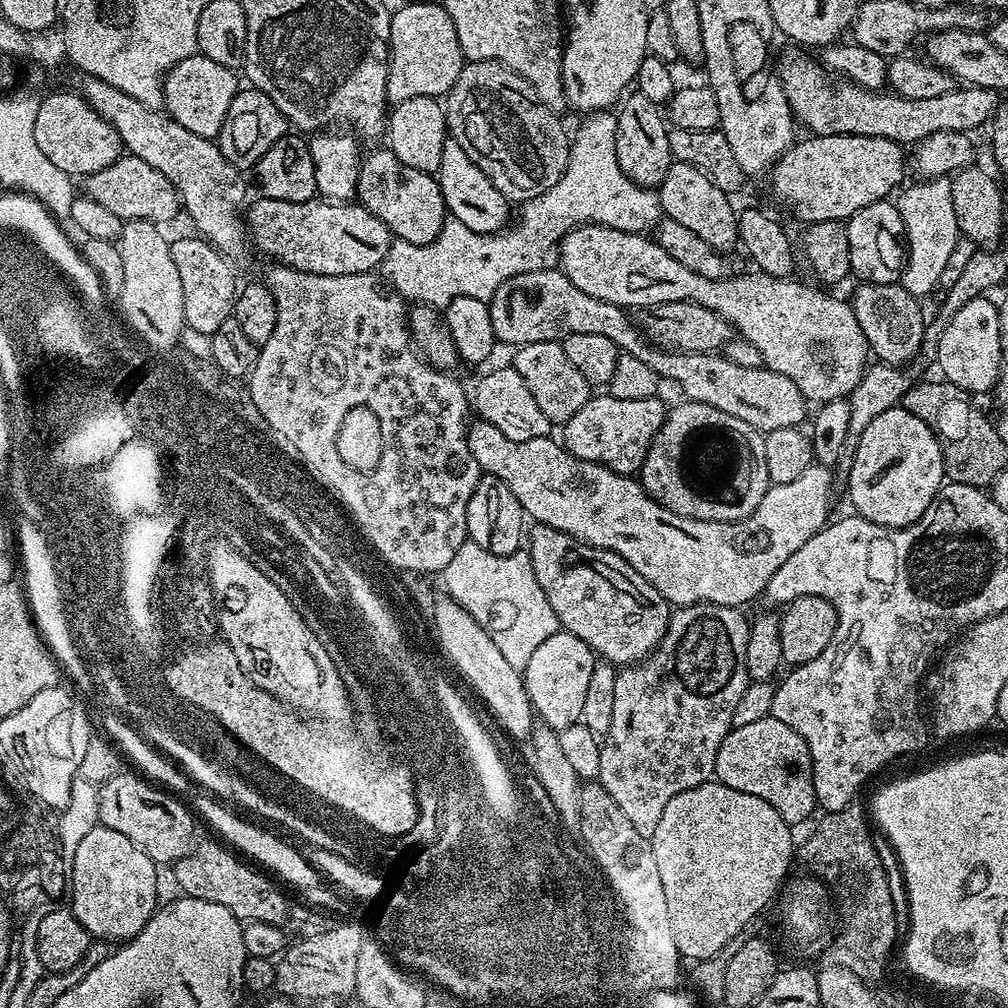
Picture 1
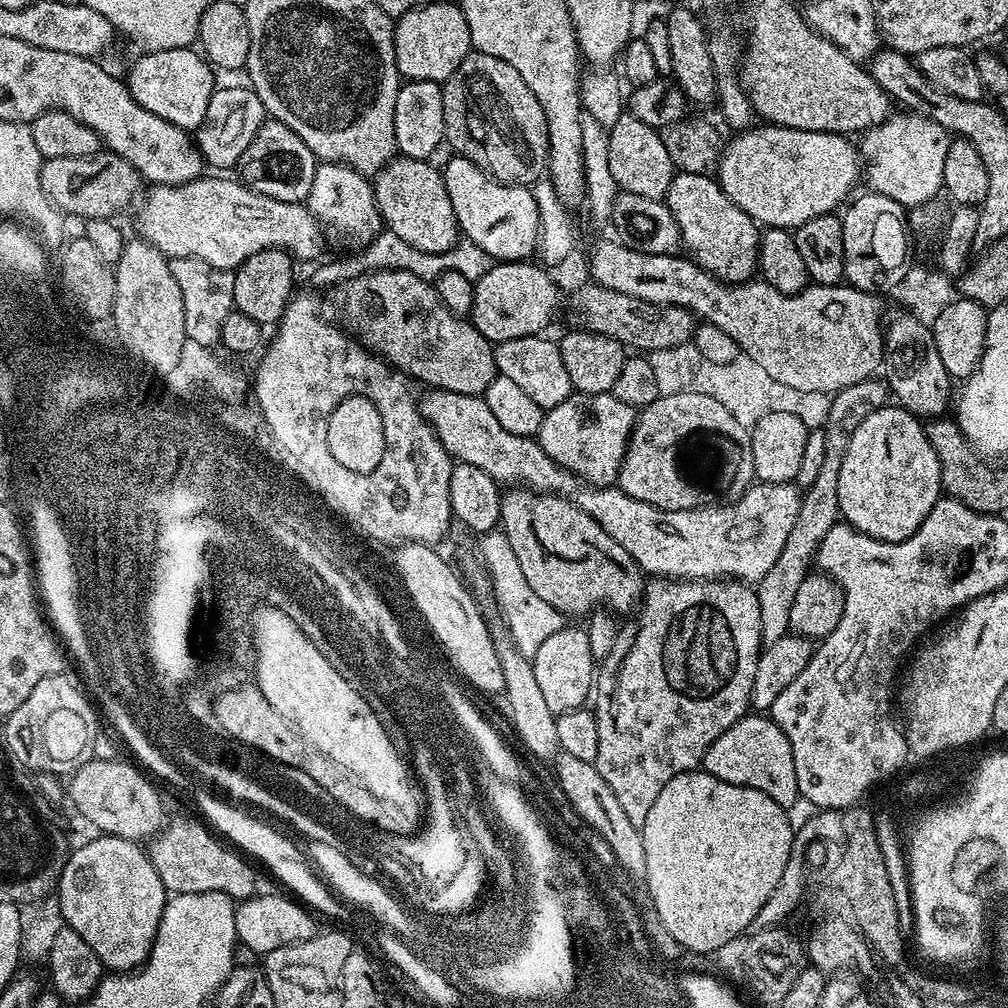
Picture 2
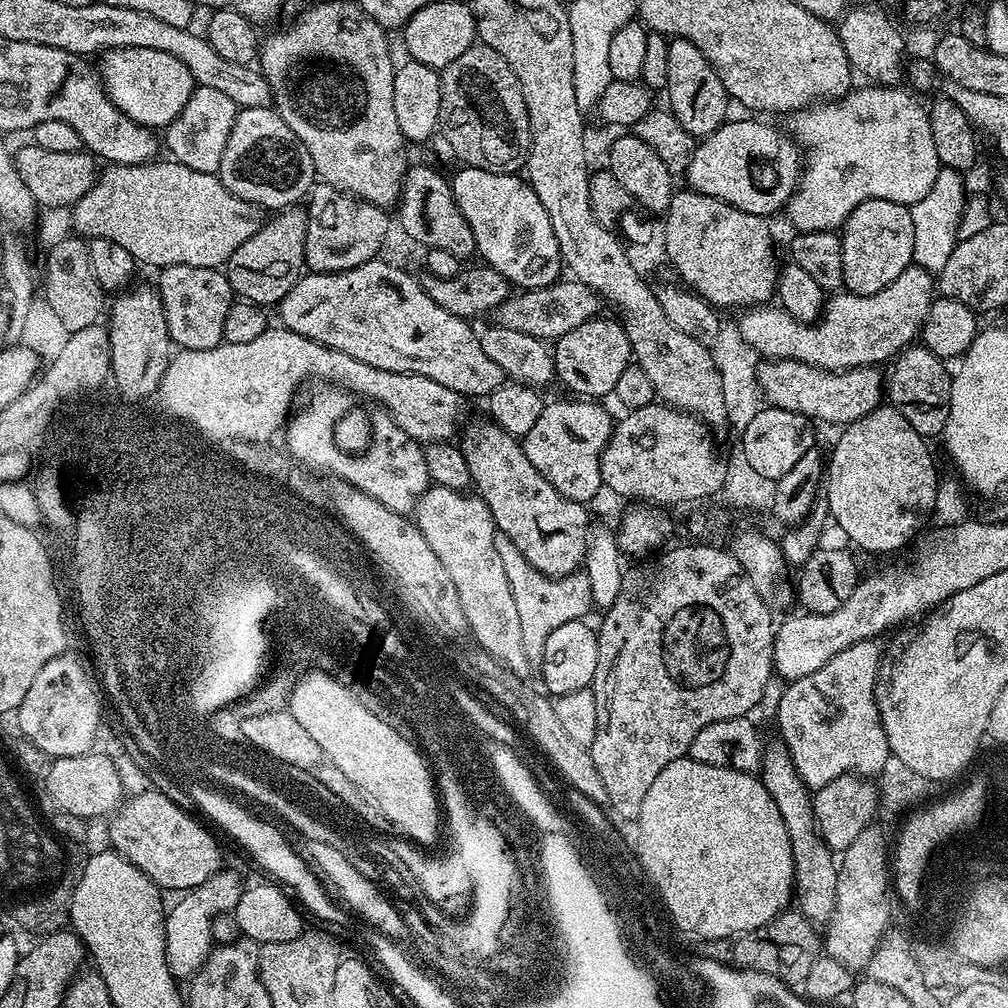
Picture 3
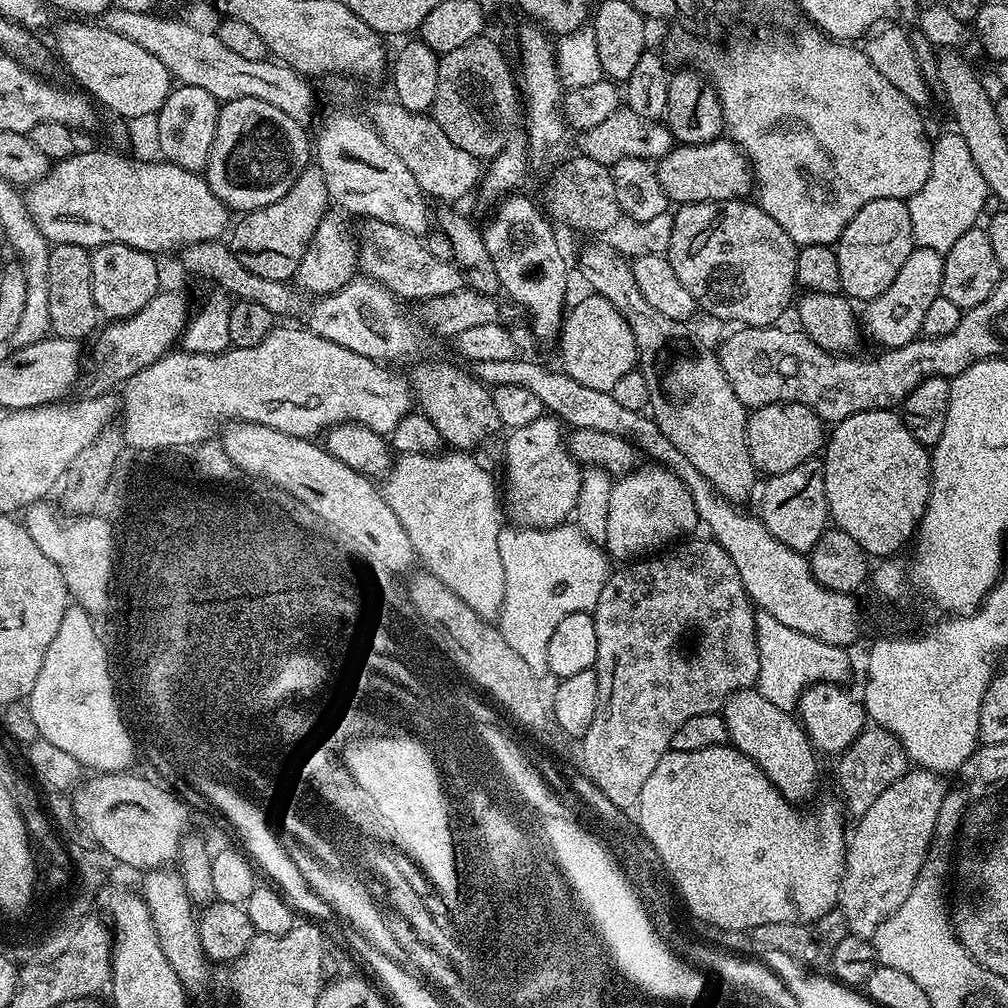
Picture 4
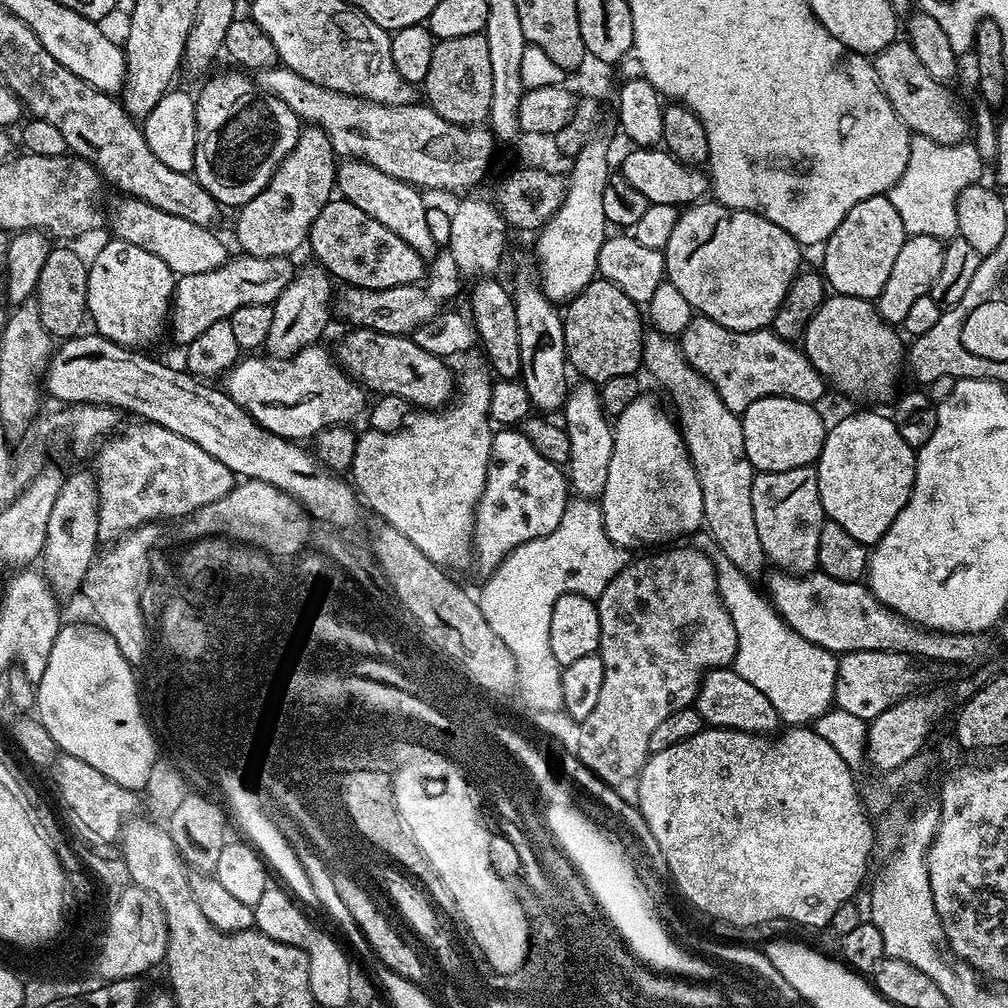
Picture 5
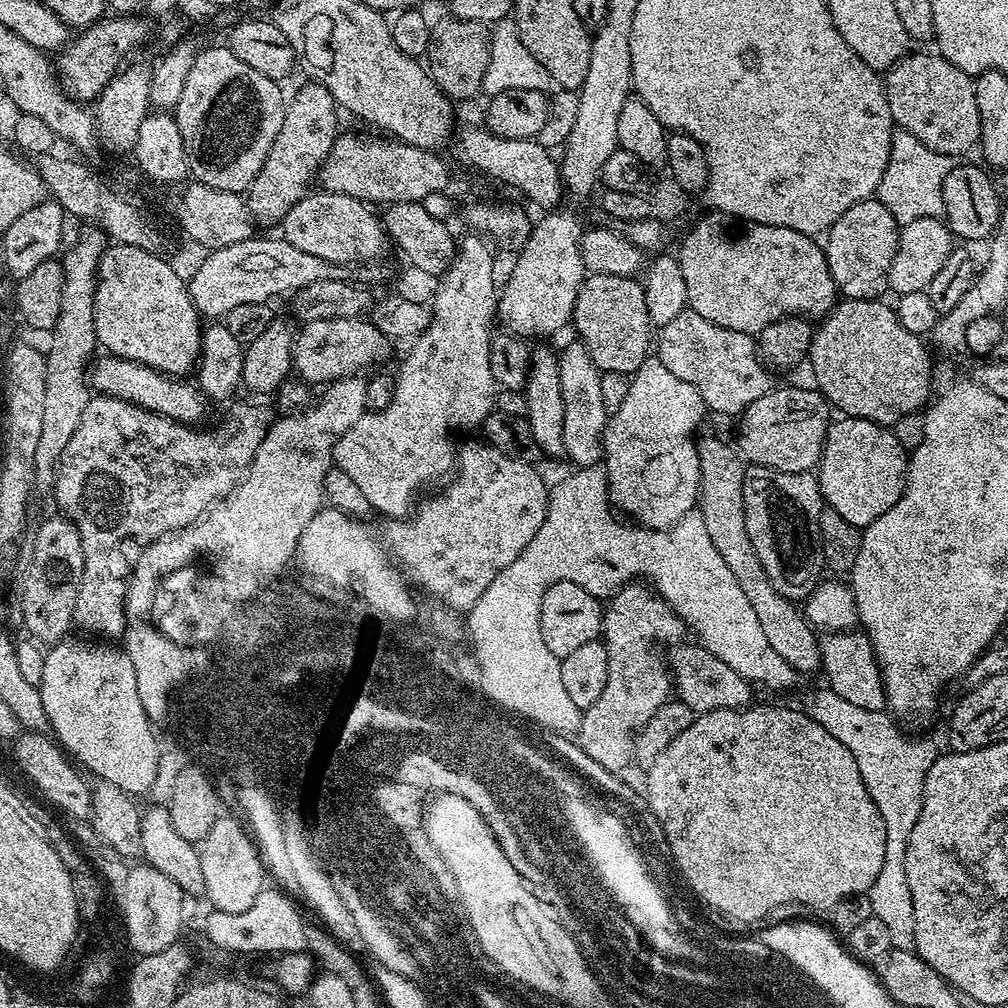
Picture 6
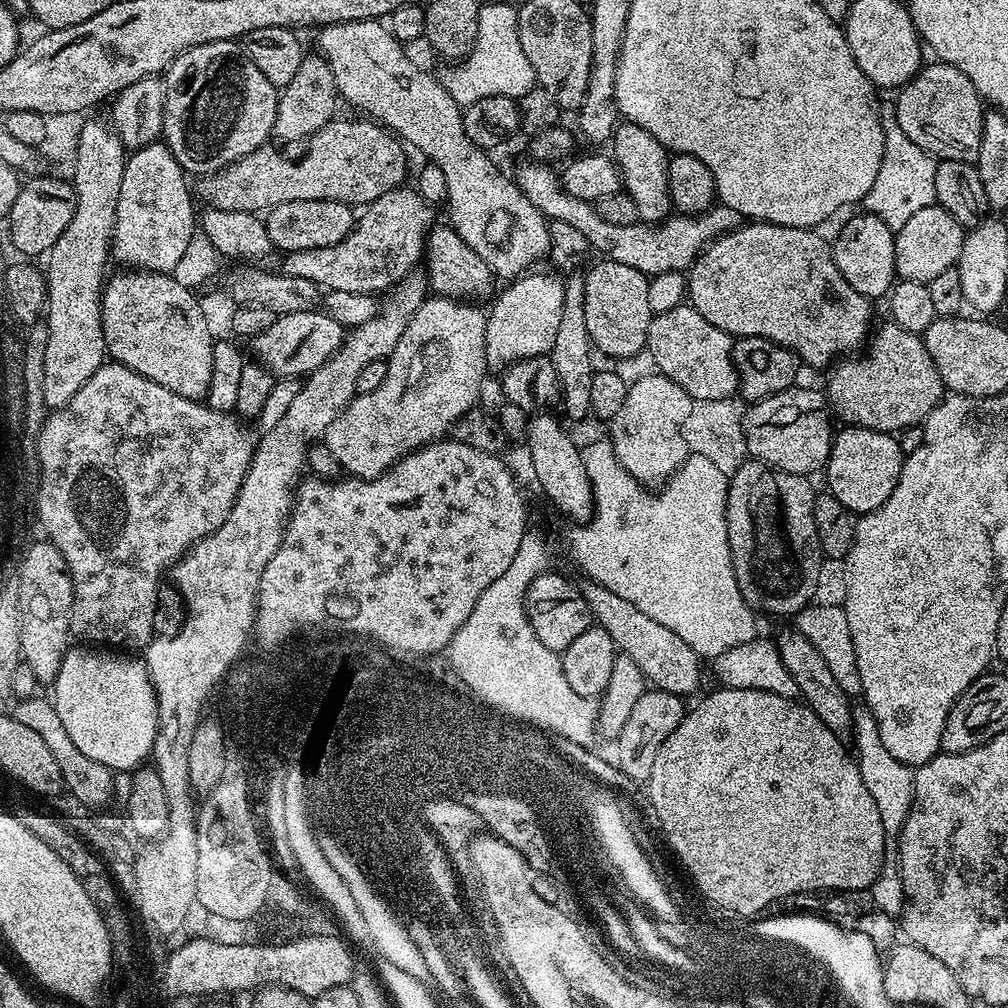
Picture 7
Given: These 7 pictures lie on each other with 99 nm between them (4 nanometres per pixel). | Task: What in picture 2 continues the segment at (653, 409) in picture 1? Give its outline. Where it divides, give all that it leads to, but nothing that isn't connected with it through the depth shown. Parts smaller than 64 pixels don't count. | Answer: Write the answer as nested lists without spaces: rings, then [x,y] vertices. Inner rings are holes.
[[[611,392],[593,396],[573,394],[566,402],[545,411],[538,439],[542,450],[546,450],[558,466],[573,472],[577,481],[593,488],[606,488],[617,483],[637,415],[637,409],[618,402]]]

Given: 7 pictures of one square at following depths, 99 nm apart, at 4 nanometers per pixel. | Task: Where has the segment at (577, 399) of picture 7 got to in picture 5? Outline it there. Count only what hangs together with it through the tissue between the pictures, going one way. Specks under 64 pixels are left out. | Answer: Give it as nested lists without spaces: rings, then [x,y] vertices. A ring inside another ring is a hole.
[[[579,381],[569,389],[562,409],[562,424],[570,439],[570,454],[566,474],[571,489],[583,499],[601,497],[606,486],[608,467],[613,450],[613,425],[601,406],[599,387],[592,381]]]

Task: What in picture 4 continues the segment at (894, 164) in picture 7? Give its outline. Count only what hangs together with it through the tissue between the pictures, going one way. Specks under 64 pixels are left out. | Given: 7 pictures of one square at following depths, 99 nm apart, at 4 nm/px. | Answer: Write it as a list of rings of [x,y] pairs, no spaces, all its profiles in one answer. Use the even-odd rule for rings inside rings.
[[[958,134],[935,137],[932,146],[930,174],[922,188],[908,197],[906,203],[910,210],[912,239],[915,247],[946,253],[966,230],[977,227],[980,211],[984,203],[990,200],[990,193],[978,166],[974,166],[974,157],[966,142]]]

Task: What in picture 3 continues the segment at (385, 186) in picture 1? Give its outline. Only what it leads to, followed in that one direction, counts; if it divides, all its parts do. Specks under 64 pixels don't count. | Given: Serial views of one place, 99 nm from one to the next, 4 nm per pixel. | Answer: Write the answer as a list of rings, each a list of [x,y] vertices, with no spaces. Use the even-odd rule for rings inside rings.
[[[413,163],[404,174],[404,182],[400,186],[400,224],[404,232],[412,240],[424,244],[425,249],[437,248],[450,250],[462,262],[467,256],[477,255],[474,242],[474,230],[470,230],[470,222],[462,214],[458,202],[452,193],[449,177],[427,168],[424,164]]]

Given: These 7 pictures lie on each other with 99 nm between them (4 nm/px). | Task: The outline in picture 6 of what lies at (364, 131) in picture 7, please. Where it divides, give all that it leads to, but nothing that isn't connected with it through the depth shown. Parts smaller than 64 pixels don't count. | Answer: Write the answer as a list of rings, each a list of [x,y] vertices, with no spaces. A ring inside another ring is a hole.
[[[344,134],[337,135],[334,146],[330,150],[330,154],[324,160],[324,165],[320,167],[318,173],[318,184],[321,189],[325,192],[337,192],[338,194],[346,194],[350,198],[358,198],[364,201],[365,204],[369,206],[387,206],[389,204],[418,204],[421,203],[425,198],[426,194],[446,194],[447,196],[453,198],[459,198],[459,196],[464,196],[468,192],[468,180],[464,176],[459,176],[456,172],[451,172],[448,169],[448,164],[440,156],[435,156],[437,153],[435,151],[429,150],[427,148],[419,148],[413,144],[406,144],[402,140],[397,140],[395,138],[385,138],[380,134],[372,134],[376,136],[344,136]]]

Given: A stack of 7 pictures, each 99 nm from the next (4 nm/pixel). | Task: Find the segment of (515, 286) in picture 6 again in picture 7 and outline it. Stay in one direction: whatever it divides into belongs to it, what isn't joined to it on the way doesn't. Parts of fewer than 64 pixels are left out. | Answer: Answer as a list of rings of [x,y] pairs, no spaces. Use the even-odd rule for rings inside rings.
[[[529,270],[522,276],[517,276],[500,292],[500,297],[492,304],[492,309],[487,309],[486,315],[486,362],[489,369],[503,370],[509,364],[519,360],[535,360],[549,355],[558,335],[558,326],[561,325],[563,310],[563,279],[558,278],[552,272],[536,272],[540,270]]]

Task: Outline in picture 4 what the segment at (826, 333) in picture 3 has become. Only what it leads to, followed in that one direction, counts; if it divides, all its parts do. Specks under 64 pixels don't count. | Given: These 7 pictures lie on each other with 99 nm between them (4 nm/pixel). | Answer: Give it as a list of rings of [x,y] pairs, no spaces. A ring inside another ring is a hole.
[[[913,247],[910,258],[902,262],[902,270],[898,270],[894,282],[878,294],[878,298],[867,301],[862,308],[862,332],[881,349],[906,346],[922,333],[922,318],[926,318],[926,310],[940,295],[942,286],[942,270],[944,257],[941,253],[925,248]]]

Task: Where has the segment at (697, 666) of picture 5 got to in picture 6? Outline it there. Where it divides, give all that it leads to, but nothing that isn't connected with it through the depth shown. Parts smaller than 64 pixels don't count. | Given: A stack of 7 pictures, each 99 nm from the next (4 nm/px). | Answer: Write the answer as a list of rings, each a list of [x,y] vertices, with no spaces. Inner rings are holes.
[[[633,582],[625,588],[620,588],[607,601],[603,613],[602,639],[606,646],[606,658],[608,659],[606,687],[602,690],[602,695],[598,697],[598,702],[594,702],[594,706],[583,709],[578,729],[579,751],[589,755],[598,766],[620,774],[623,773],[622,770],[628,763],[633,763],[636,755],[636,737],[646,726],[646,722],[654,718],[654,710],[658,710],[658,706],[662,706],[669,700],[674,688],[665,653],[663,651],[660,653],[656,640],[679,641],[683,637],[680,635],[686,632],[686,625],[676,615],[676,611],[644,582]]]

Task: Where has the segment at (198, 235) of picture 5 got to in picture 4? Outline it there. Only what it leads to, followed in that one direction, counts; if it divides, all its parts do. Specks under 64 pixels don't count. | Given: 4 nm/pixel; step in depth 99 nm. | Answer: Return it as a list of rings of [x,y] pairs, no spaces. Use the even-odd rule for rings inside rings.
[[[207,240],[191,244],[183,249],[184,268],[188,272],[193,272],[196,276],[202,276],[206,280],[213,280],[217,289],[223,290],[236,300],[249,300],[259,302],[261,306],[266,306],[270,314],[277,318],[284,316],[296,316],[300,312],[300,299],[302,293],[299,288],[291,283],[282,280],[271,280],[270,278],[258,278],[238,258],[233,254],[231,247],[220,240]]]

